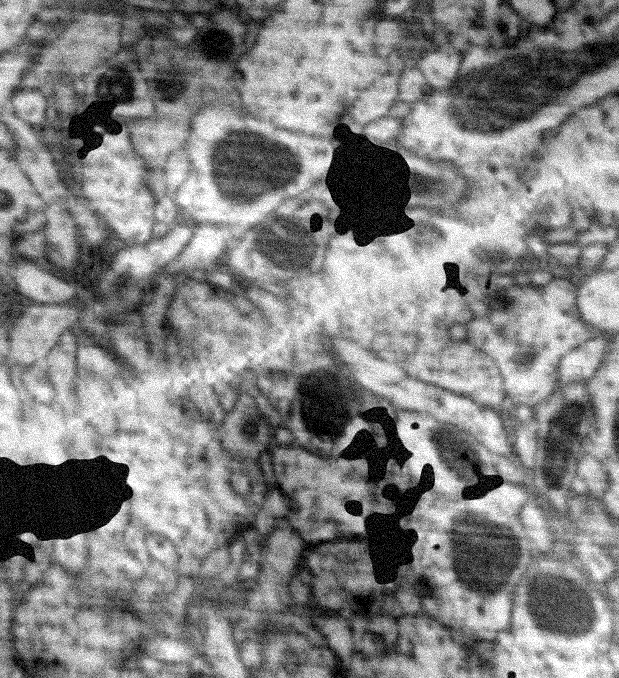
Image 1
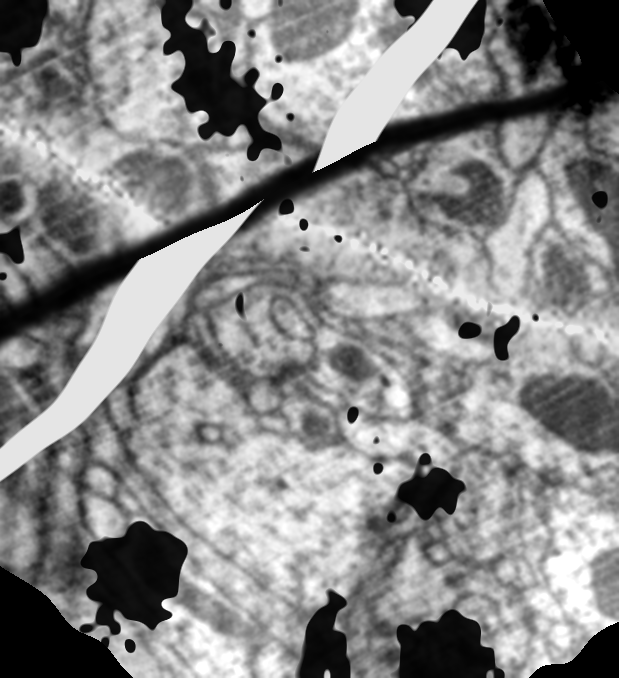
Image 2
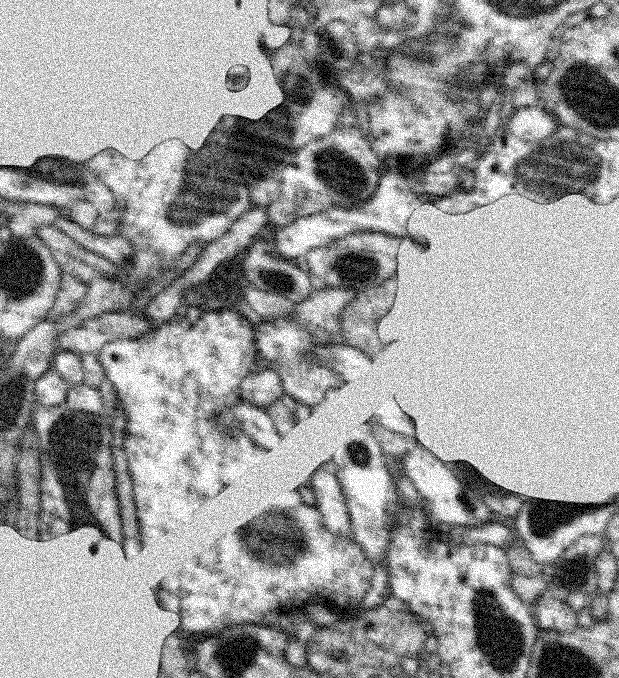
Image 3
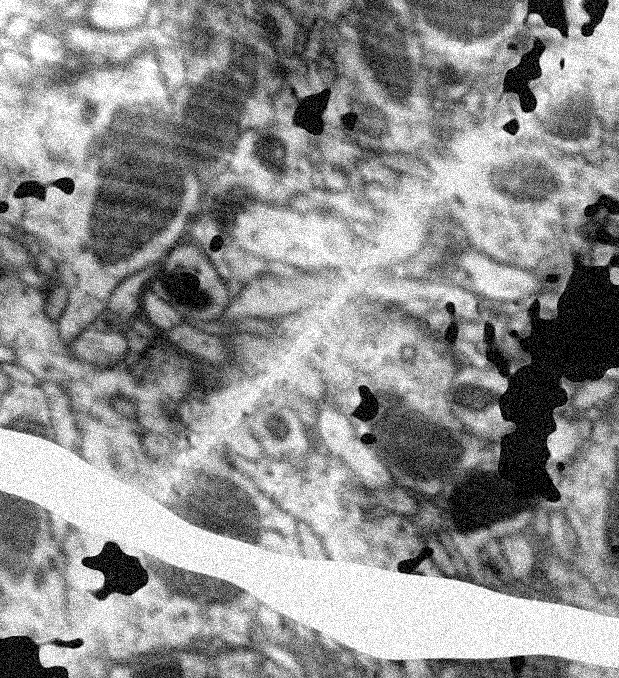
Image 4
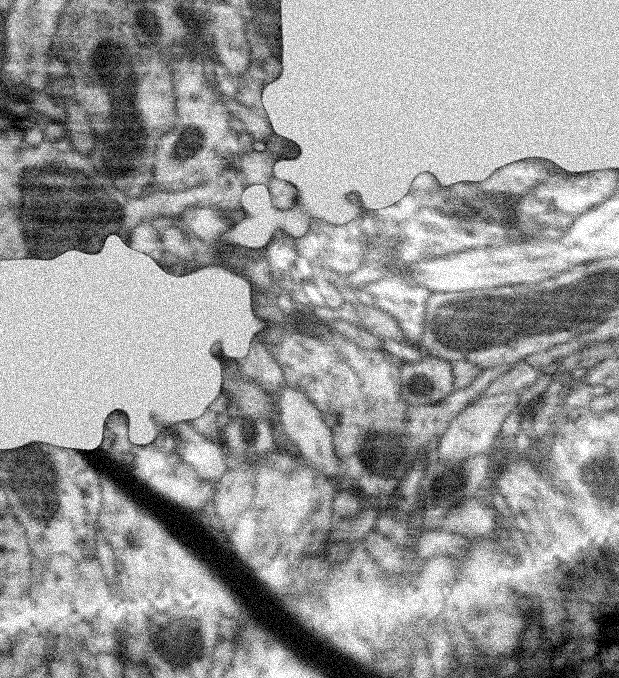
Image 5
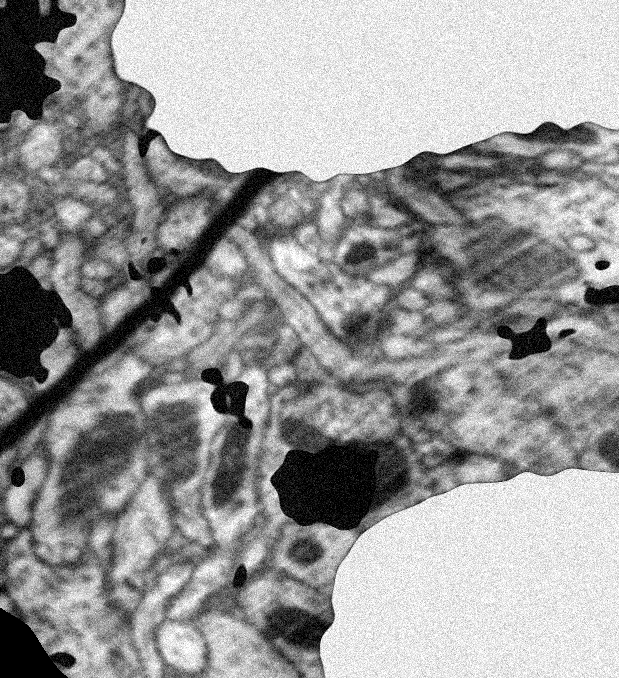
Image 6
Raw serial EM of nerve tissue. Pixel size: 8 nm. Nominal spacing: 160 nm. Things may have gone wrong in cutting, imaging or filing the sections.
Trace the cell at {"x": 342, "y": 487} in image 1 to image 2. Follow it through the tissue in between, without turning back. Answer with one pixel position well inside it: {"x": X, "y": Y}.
{"x": 432, "y": 447}

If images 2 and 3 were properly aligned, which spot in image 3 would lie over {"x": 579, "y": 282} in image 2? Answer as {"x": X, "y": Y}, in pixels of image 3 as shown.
{"x": 600, "y": 570}

